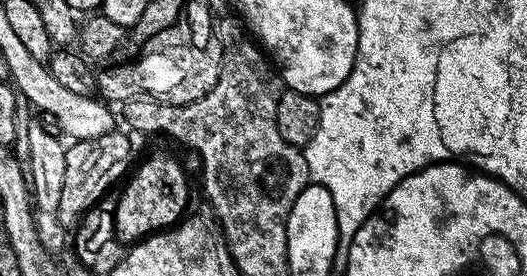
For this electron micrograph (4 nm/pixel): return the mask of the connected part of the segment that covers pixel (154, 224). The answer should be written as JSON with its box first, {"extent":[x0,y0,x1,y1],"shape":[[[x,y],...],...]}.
{"extent":[114,154,190,246],"shape":[[[156,154],[144,161],[117,199],[114,231],[123,246],[131,246],[151,233],[177,225],[185,215],[190,190],[181,164],[172,156]]]}

